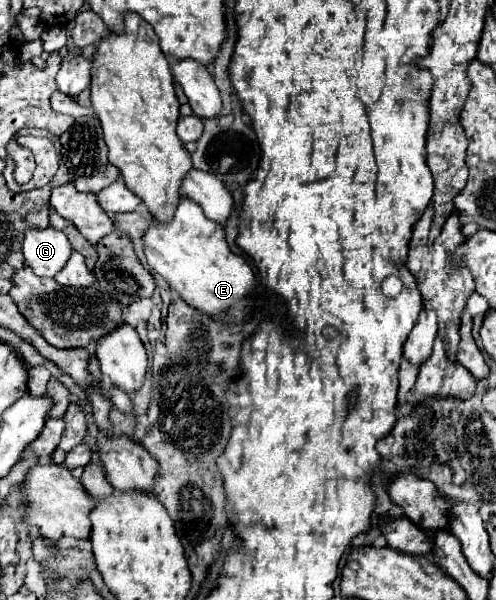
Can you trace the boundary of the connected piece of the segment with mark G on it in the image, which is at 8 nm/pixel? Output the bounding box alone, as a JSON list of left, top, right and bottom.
[23,228,73,278]

